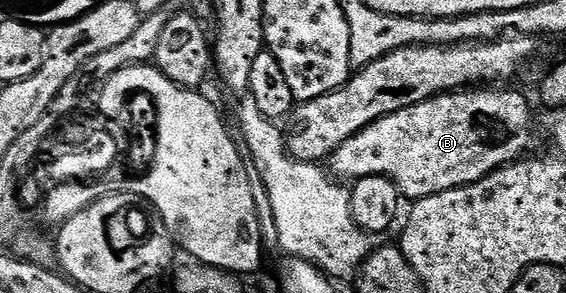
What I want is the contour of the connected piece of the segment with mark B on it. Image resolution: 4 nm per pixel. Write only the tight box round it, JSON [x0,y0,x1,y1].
[330,88,536,200]

